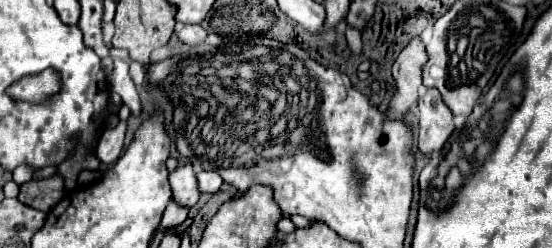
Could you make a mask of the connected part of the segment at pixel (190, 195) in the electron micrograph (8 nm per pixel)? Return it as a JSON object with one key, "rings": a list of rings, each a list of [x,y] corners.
{"rings":[[[192,164],[178,166],[174,172],[170,172],[170,186],[172,186],[174,200],[182,206],[194,206],[200,198],[200,190],[198,190]]]}

